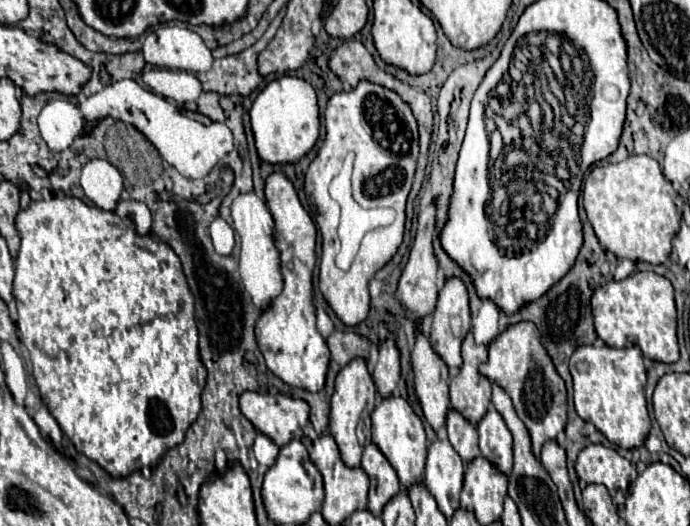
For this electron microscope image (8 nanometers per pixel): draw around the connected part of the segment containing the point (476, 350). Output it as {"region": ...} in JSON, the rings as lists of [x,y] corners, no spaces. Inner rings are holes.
{"region":[[[472,332],[462,344],[464,364],[456,376],[450,378],[450,402],[468,422],[478,424],[490,408],[492,386],[478,374],[478,366],[488,360],[488,346],[476,346]]]}

